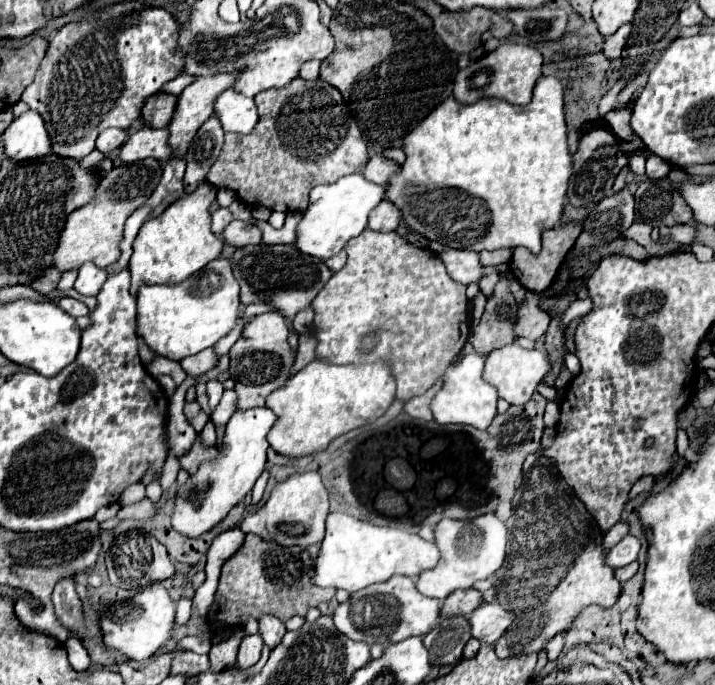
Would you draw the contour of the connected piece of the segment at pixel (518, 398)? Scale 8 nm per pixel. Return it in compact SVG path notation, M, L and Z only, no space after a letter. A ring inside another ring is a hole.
M509 344L503 348L493 350L485 358L485 380L491 382L499 398L505 398L509 404L525 404L531 400L533 392L537 392L537 386L543 382L543 378L551 372L551 360L541 350L525 350L519 344Z

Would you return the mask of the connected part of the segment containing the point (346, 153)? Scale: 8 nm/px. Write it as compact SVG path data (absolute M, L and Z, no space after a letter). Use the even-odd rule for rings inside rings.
M297 78L285 88L265 90L257 94L255 104L259 108L257 128L251 134L225 134L223 152L207 172L207 182L215 188L231 188L237 194L237 198L241 198L249 206L265 206L269 210L281 212L305 212L309 204L309 190L313 186L331 184L345 174L361 172L361 168L365 168L369 154L361 138L359 126L353 120L339 90L329 82L309 82Z

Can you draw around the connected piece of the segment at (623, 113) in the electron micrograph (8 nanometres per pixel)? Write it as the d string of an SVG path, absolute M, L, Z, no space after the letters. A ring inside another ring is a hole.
M631 108L612 110L603 116L606 126L619 138L630 141L633 131L630 127Z

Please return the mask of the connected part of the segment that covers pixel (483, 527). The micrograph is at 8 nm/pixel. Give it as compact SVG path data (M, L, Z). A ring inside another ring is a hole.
M495 514L477 516L473 520L453 520L443 518L435 528L435 542L441 550L441 560L435 568L425 570L417 578L417 588L425 596L445 600L451 592L459 588L471 588L477 580L493 576L505 562L509 526Z

